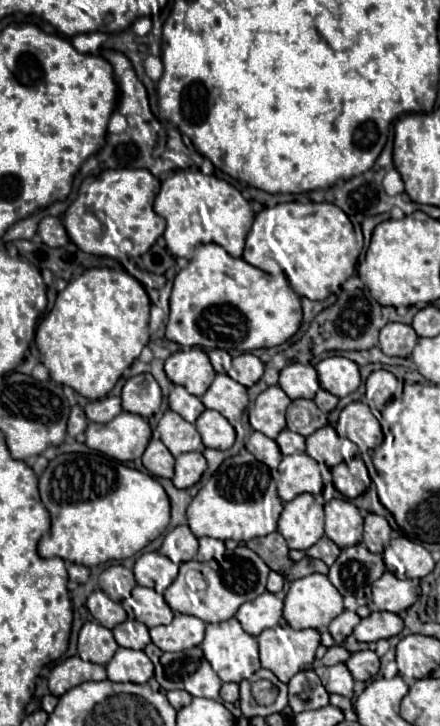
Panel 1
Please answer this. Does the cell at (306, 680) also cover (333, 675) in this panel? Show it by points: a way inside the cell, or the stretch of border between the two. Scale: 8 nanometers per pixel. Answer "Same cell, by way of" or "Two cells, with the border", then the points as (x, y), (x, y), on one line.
Two cells, with the border (313, 669), (320, 677), (329, 695)

